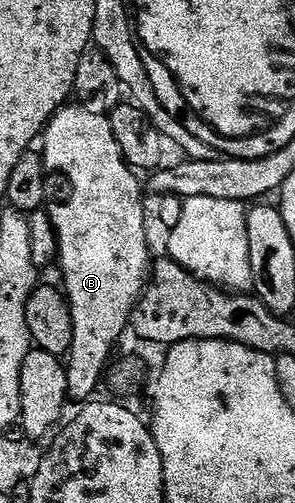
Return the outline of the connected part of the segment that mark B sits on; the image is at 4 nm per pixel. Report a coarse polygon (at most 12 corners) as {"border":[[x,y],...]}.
{"border":[[64,106],[41,155],[71,303],[92,399],[146,288],[144,185],[110,119]]}

